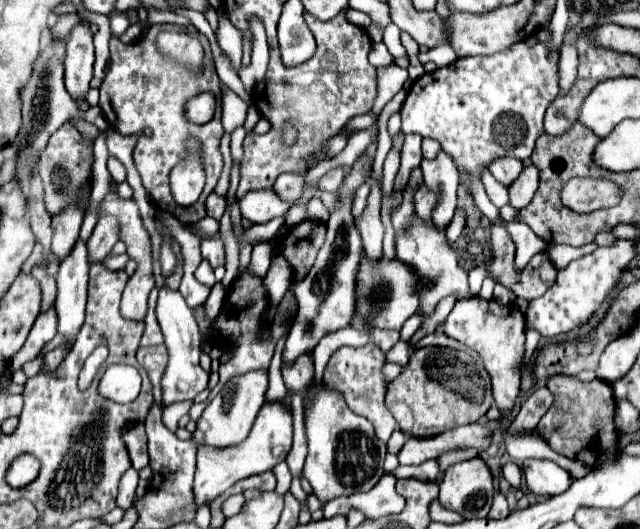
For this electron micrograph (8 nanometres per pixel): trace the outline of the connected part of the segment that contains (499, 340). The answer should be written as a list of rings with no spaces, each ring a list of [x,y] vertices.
[[[480,296],[464,298],[456,302],[454,310],[444,320],[444,332],[464,342],[484,358],[484,366],[492,378],[494,402],[500,408],[502,418],[508,418],[512,414],[516,398],[520,396],[520,376],[516,372],[516,366],[524,354],[524,314],[514,304],[500,304],[496,300],[484,300]]]

